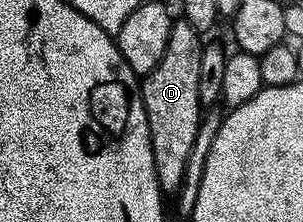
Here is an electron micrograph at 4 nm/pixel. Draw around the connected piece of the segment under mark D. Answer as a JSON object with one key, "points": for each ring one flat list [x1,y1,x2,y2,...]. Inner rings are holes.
{"points":[[185,17,175,18,160,65,140,79,152,137,156,177,166,197,173,196,182,187,184,171,188,169,188,156,192,153,192,145,196,145,196,133,202,124,204,108,200,101,200,53,203,46,204,39,200,32]]}

